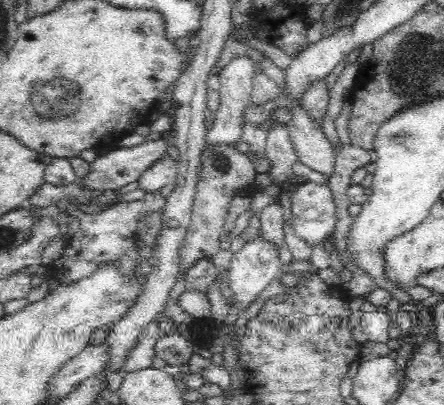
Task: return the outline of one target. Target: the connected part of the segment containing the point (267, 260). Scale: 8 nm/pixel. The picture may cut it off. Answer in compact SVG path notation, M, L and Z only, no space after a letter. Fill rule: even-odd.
M261 231L233 252L229 261L229 285L239 299L239 311L279 275L281 265L278 248Z

